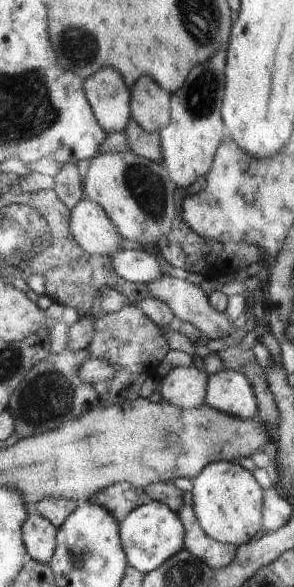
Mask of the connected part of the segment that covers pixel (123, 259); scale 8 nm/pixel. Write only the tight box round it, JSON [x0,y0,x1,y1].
[112,245,166,284]

